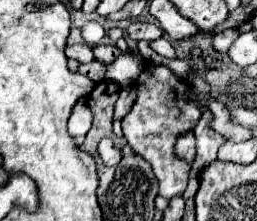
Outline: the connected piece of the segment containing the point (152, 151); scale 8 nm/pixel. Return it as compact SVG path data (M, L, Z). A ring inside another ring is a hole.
M147 66L147 68L141 72L141 76L137 78L135 88L137 88L137 100L135 100L131 112L123 118L123 136L127 138L127 144L129 144L139 156L143 156L143 158L151 164L153 174L155 174L157 180L159 180L159 196L171 200L173 196L183 194L183 190L187 188L189 170L191 170L191 166L189 166L187 162L183 162L183 160L179 160L179 158L175 156L175 150L173 150L173 148L175 148L175 140L177 140L177 136L181 136L183 132L191 132L191 130L197 126L201 114L199 114L199 110L197 110L195 104L191 104L189 100L185 100L185 96L177 96L177 94L175 94L175 88L179 88L179 78L177 78L169 68L165 68L165 66Z

